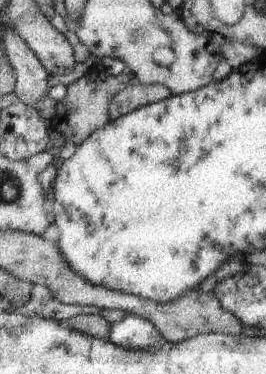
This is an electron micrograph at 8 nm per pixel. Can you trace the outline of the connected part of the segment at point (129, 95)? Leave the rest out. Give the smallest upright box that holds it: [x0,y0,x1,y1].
[107,80,169,121]

